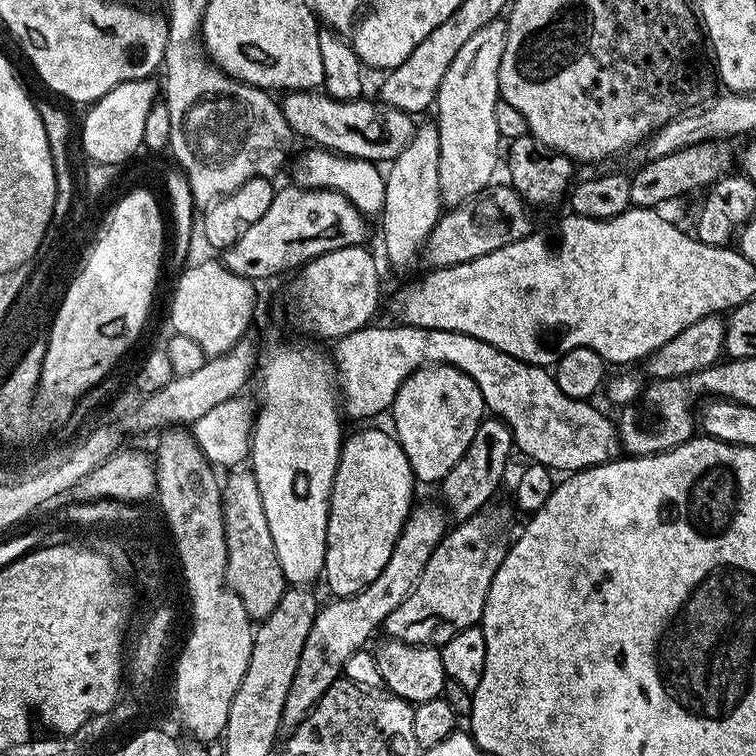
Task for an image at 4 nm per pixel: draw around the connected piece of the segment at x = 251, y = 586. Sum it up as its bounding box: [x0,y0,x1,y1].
[222,470,286,618]

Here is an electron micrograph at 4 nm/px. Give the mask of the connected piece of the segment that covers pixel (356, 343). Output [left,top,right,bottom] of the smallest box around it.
[334,323,618,474]

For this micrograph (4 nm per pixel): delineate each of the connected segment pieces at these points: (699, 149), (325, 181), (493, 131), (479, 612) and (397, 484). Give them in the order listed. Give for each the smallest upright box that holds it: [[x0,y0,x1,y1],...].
[[630,138,733,209],[288,146,385,217],[434,19,508,206],[385,510,510,646],[323,426,414,597]]

